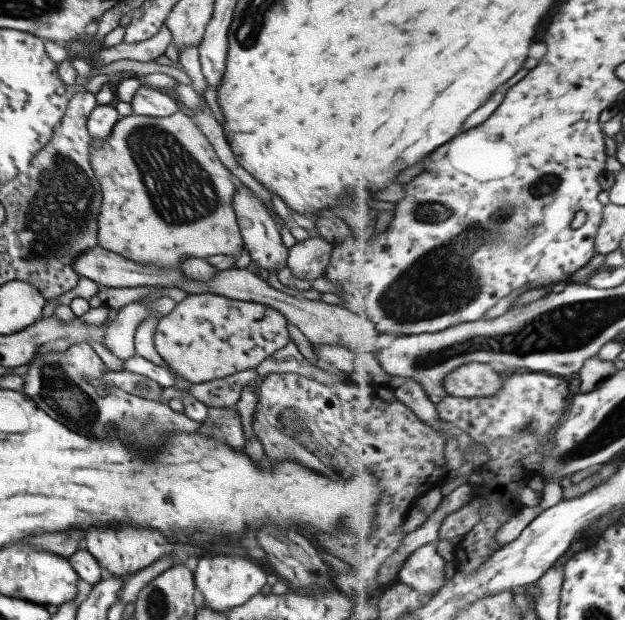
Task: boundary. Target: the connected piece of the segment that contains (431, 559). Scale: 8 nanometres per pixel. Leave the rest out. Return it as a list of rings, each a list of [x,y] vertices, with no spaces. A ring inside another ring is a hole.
[[[430,541],[409,556],[398,574],[400,582],[422,593],[437,592],[447,584],[446,565],[443,556],[437,554],[437,541]]]

